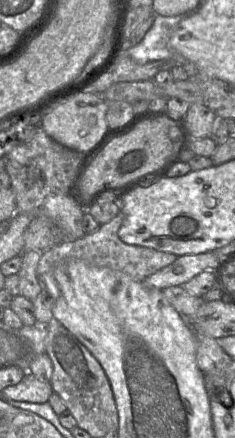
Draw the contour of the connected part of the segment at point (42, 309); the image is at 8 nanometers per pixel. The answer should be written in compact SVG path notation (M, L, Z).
M119 212L109 222L100 225L96 232L86 234L74 241L64 242L54 246L42 254L37 268L37 278L41 291L34 300L31 300L34 306L34 315L38 323L47 324L53 318L53 306L60 294L54 271L61 262L66 260L82 260L93 266L107 267L123 272L132 279L142 282L178 258L178 256L172 253L165 253L148 247L124 243L118 236L122 222L123 214Z

